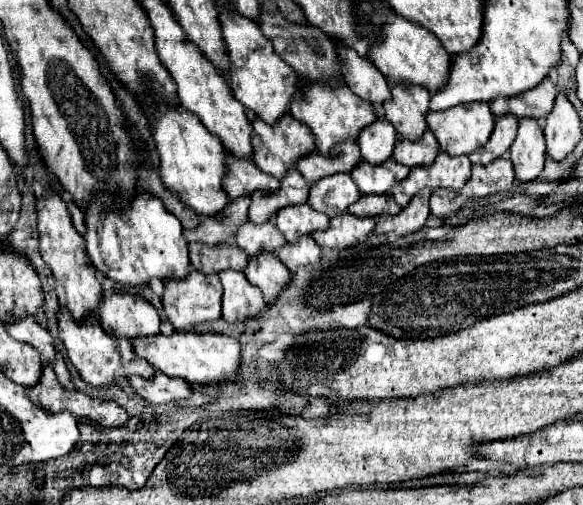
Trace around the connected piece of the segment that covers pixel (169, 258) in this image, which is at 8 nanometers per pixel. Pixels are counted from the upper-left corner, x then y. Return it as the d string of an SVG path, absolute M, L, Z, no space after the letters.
M97 193L93 195L89 207L85 207L85 249L91 257L91 263L97 271L105 273L109 279L119 283L121 287L137 287L149 283L151 277L159 279L181 279L191 271L189 251L183 237L183 227L175 215L163 207L159 199L153 195L139 193L131 201L119 201L115 195Z

